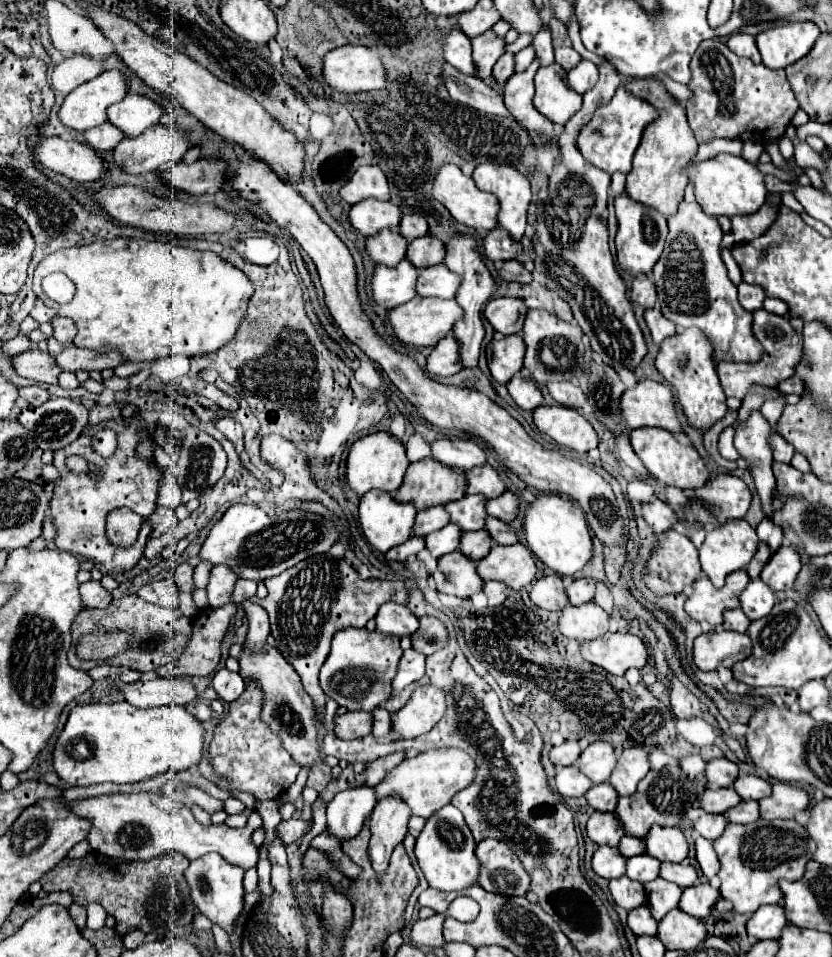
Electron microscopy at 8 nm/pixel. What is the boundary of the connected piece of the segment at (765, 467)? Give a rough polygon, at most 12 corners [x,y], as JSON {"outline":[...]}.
{"outline":[[760,415],[736,427],[734,445],[752,473],[760,507],[772,515],[776,479]]}

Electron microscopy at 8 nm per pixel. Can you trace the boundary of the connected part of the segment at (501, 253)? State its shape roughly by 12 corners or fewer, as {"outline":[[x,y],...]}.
{"outline":[[502,227],[482,237],[482,253],[490,261],[516,259],[522,245]]}

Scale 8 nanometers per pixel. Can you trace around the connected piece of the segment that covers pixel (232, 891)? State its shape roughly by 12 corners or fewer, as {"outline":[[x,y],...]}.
{"outline":[[216,853],[184,871],[198,911],[226,933],[242,911],[244,873]]}

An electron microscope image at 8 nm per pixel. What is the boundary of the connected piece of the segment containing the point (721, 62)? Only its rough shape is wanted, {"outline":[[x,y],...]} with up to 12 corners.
{"outline":[[704,41],[686,115],[698,143],[768,145],[798,109],[784,69]]}

